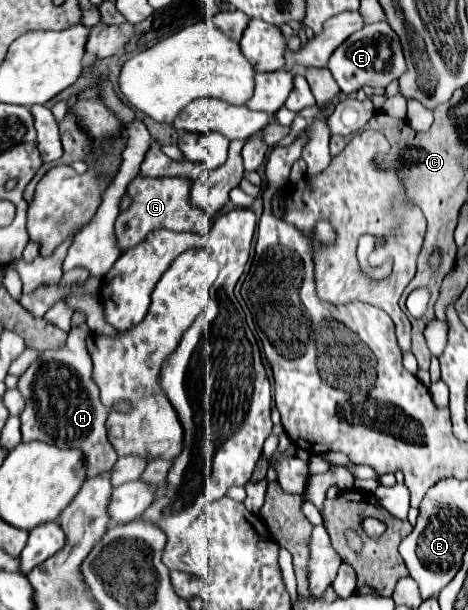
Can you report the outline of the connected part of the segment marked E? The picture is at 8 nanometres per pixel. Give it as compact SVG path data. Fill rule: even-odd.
M377 22L361 28L359 32L353 32L329 58L327 62L333 78L337 80L341 92L353 94L365 84L377 84L387 86L395 78L399 78L405 72L405 58L401 52L401 44L397 34L391 30L387 22Z

